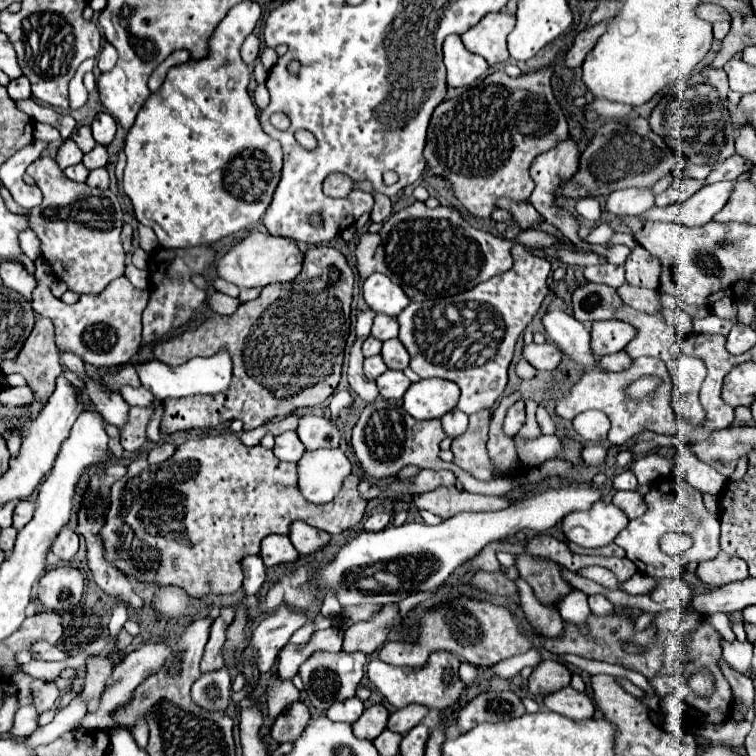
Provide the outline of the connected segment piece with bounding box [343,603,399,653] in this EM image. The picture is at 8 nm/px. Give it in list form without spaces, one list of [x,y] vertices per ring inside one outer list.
[[[383,605],[373,619],[355,623],[345,631],[345,651],[361,651],[361,653],[373,653],[377,651],[391,633],[391,623],[399,615],[399,605]]]

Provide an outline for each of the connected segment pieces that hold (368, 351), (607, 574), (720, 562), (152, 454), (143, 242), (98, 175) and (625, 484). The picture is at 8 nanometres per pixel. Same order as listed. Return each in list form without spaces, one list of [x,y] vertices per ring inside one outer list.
[[[367,337],[363,341],[363,355],[365,357],[371,357],[371,355],[379,355],[381,353],[381,341],[379,339],[373,339],[373,337]]]
[[[587,567],[587,569],[581,569],[579,571],[581,577],[587,577],[587,579],[593,579],[595,583],[603,585],[605,589],[621,589],[621,581],[617,579],[617,575],[605,567]]]
[[[719,553],[715,559],[711,561],[703,561],[697,567],[697,577],[703,583],[709,585],[725,585],[725,583],[733,583],[733,581],[741,581],[749,575],[747,565],[743,559],[739,557],[731,557],[725,553]]]
[[[165,443],[165,445],[157,445],[155,449],[149,451],[147,461],[149,461],[149,463],[163,463],[163,461],[169,459],[173,453],[175,453],[175,447],[173,447],[173,445],[169,445],[169,443]]]
[[[139,225],[139,245],[141,245],[147,253],[151,253],[151,251],[157,247],[157,237],[155,237],[153,231],[151,231],[149,227],[145,227],[145,225]]]
[[[93,169],[87,177],[89,187],[99,187],[99,189],[109,189],[109,173],[107,169]]]
[[[625,469],[623,473],[613,477],[613,489],[637,489],[637,477]]]

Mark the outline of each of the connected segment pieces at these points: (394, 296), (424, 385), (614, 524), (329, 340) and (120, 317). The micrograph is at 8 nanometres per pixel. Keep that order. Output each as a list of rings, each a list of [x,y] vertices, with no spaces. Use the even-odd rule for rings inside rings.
[[[373,273],[365,279],[363,299],[367,307],[375,313],[385,313],[391,317],[397,317],[409,305],[409,299],[403,289],[381,273]]]
[[[421,379],[403,395],[403,409],[415,419],[439,419],[457,405],[459,387],[445,379]]]
[[[597,501],[589,511],[569,513],[561,523],[565,537],[581,547],[605,547],[627,525],[627,515],[617,505],[605,501]]]
[[[327,245],[311,247],[305,253],[303,271],[293,281],[267,285],[257,299],[241,303],[233,315],[211,315],[197,331],[185,331],[155,345],[155,359],[167,365],[181,365],[197,355],[209,357],[219,347],[227,347],[233,357],[233,383],[229,391],[223,395],[167,399],[161,431],[175,433],[215,427],[233,419],[243,421],[243,429],[249,431],[295,409],[323,403],[341,379],[351,295],[353,271],[345,255]]]
[[[43,257],[35,259],[35,279],[37,287],[33,291],[33,309],[37,315],[47,317],[55,325],[57,345],[95,367],[119,367],[129,363],[141,347],[141,313],[147,305],[149,291],[135,289],[129,279],[121,277],[109,283],[109,287],[99,295],[81,295],[75,305],[67,305],[51,293],[51,283],[55,281],[53,269]]]

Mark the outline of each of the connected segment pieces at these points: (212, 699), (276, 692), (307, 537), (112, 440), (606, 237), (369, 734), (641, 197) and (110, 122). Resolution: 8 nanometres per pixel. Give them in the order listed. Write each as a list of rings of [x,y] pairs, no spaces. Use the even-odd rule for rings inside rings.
[[[227,669],[203,673],[191,687],[191,699],[207,711],[225,711],[231,701],[231,677]]]
[[[277,675],[269,683],[269,701],[267,701],[267,719],[273,723],[293,701],[299,699],[299,689],[291,681],[281,681]]]
[[[295,521],[289,531],[289,539],[301,555],[309,555],[309,553],[317,551],[319,547],[323,547],[331,539],[331,535],[325,531],[317,531],[315,527],[307,525],[305,521]]]
[[[105,422],[105,430],[107,431],[107,434],[109,435],[109,443],[108,443],[109,451],[116,458],[121,458],[123,455],[124,449],[122,448],[120,444],[119,429]]]
[[[603,223],[592,230],[585,241],[590,244],[605,244],[609,242],[613,234],[614,230],[608,224]]]
[[[371,705],[363,711],[363,715],[353,723],[353,733],[357,739],[377,739],[387,727],[387,709],[383,705]]]
[[[621,189],[613,191],[607,199],[607,211],[615,217],[639,215],[655,205],[655,197],[651,189]]]
[[[97,113],[93,123],[91,123],[91,129],[93,129],[93,137],[95,137],[97,143],[109,145],[113,141],[113,137],[115,137],[117,123],[109,113]]]

